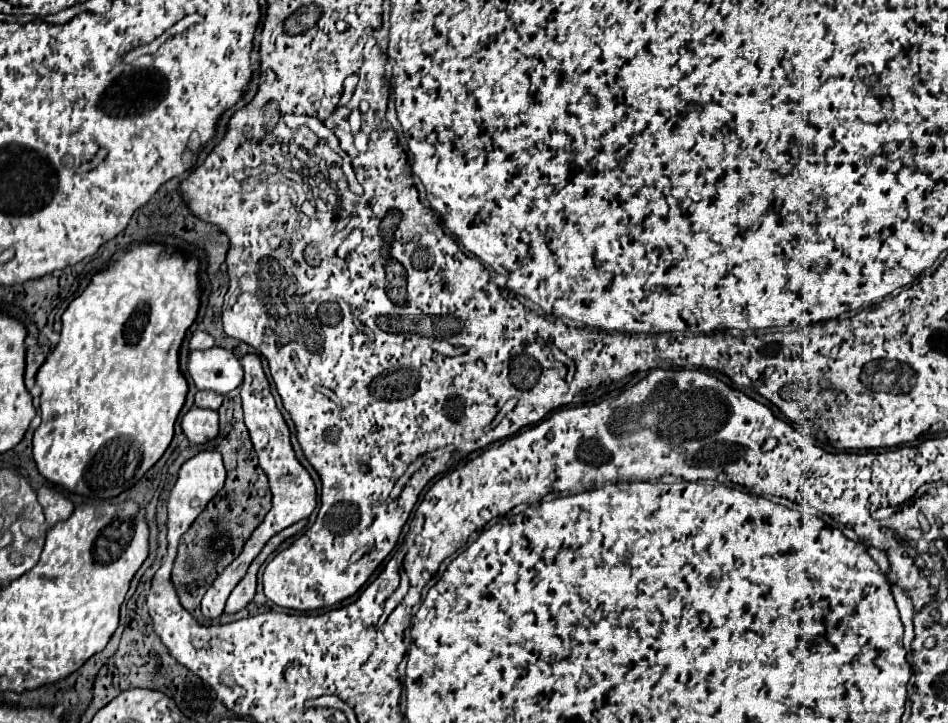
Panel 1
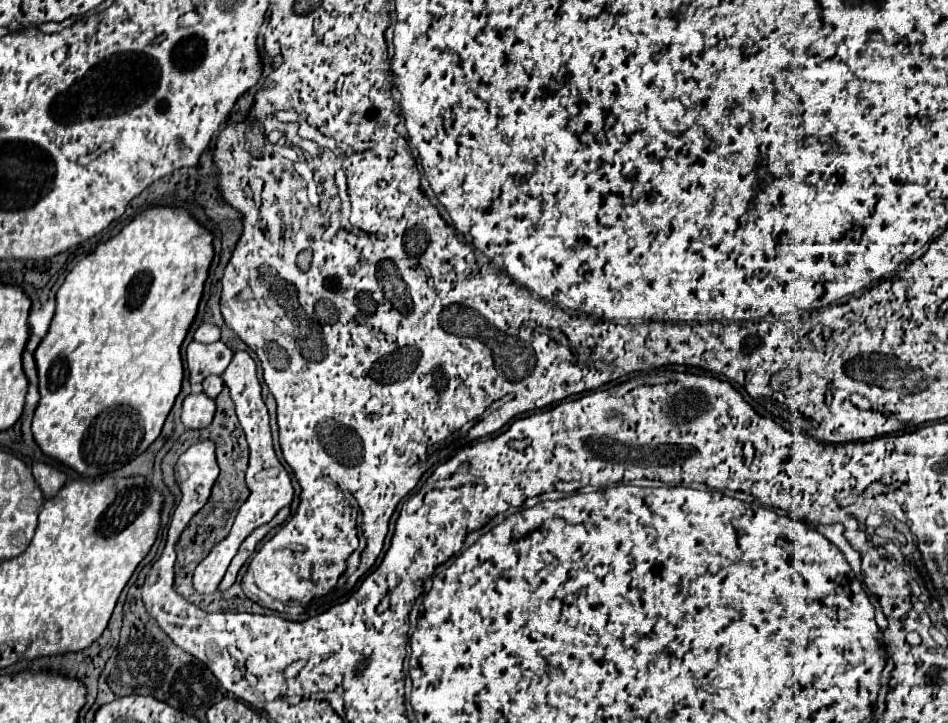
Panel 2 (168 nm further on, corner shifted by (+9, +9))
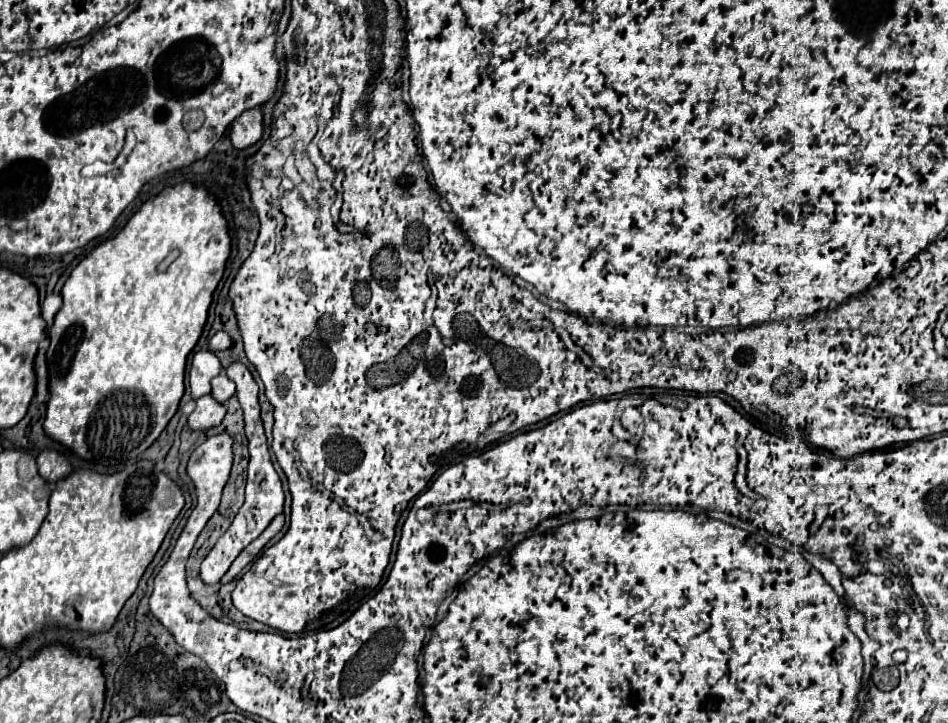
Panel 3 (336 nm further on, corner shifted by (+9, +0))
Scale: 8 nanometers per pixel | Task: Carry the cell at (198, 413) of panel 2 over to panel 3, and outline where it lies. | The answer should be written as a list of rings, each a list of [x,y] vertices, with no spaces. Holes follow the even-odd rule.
[[[201,396],[197,400],[195,410],[187,418],[187,424],[191,430],[209,430],[215,428],[225,416],[225,406],[215,402],[213,396]]]

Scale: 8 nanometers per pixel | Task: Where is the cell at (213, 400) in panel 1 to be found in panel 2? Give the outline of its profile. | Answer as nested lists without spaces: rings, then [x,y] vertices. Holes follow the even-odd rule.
[[[209,375],[205,381],[203,381],[203,391],[209,395],[209,397],[217,397],[223,389],[223,379],[219,375]]]

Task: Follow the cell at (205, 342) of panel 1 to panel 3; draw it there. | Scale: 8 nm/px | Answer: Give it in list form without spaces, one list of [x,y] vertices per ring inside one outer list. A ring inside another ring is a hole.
[[[217,332],[215,336],[211,336],[211,340],[209,340],[209,350],[213,350],[213,352],[217,352],[217,350],[227,350],[231,346],[231,338],[229,338],[229,334],[225,334],[225,332]]]

